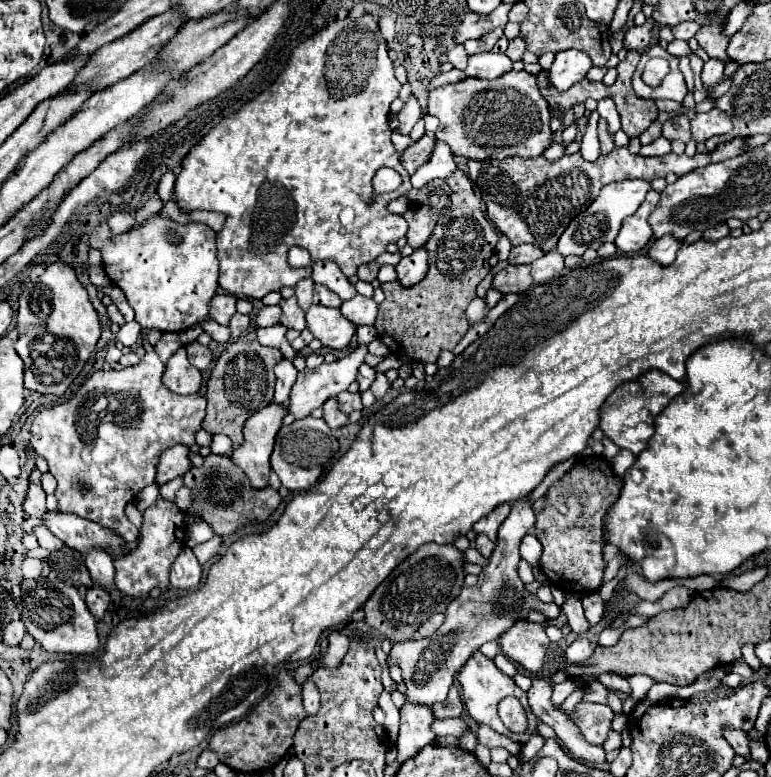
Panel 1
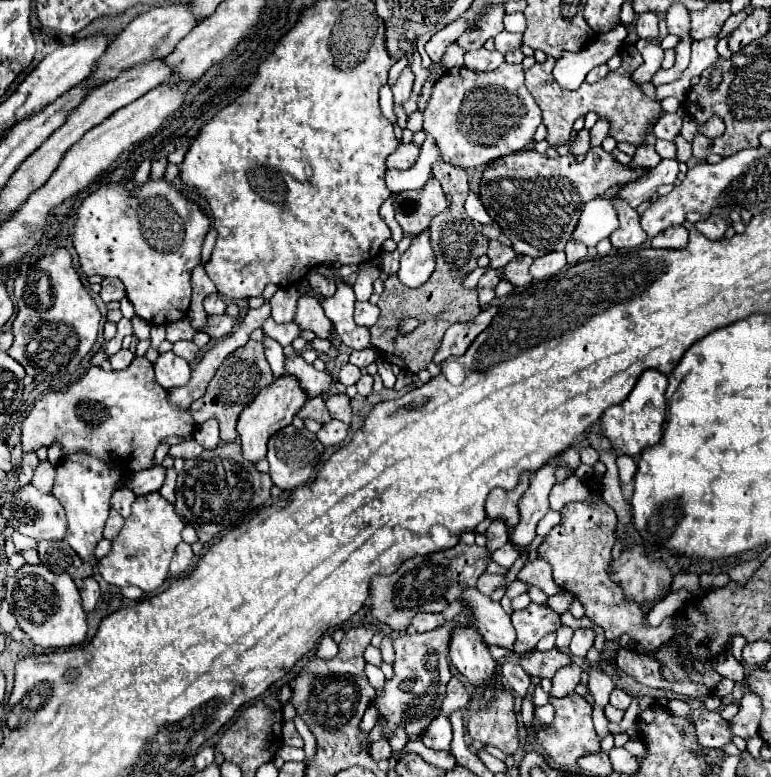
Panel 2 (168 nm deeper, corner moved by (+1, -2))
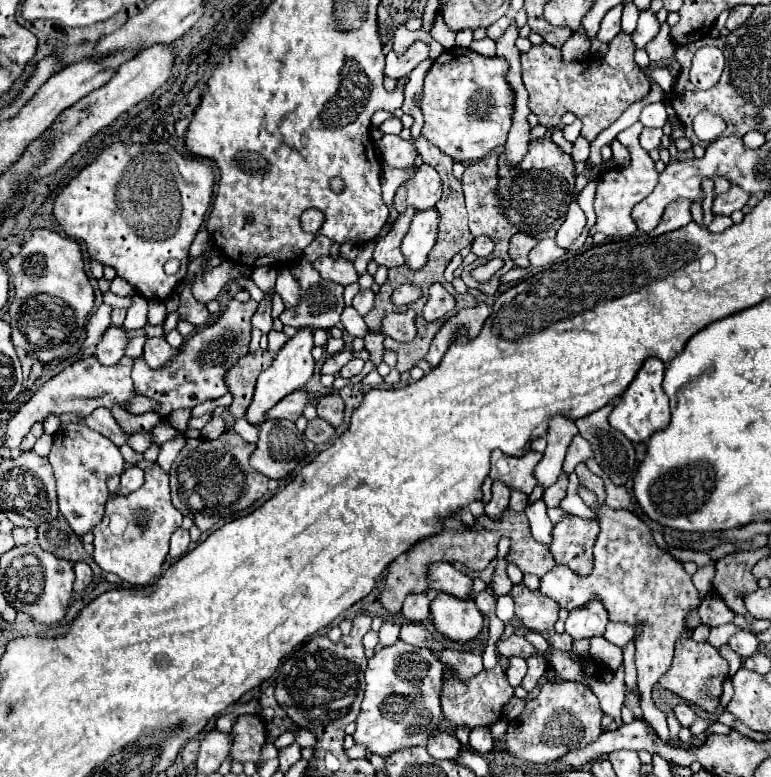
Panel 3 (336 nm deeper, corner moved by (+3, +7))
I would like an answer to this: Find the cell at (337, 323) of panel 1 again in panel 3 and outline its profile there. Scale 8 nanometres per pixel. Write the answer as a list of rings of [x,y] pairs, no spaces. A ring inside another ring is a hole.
[[[287,268],[279,270],[279,274],[277,274],[275,292],[281,296],[285,308],[295,306],[295,300],[299,300],[299,284],[295,284],[295,278],[291,276],[291,272]]]

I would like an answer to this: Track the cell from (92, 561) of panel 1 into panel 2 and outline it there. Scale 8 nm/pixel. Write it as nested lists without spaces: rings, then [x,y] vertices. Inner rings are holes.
[[[75,453],[73,457],[63,459],[57,465],[57,477],[53,485],[53,495],[61,501],[67,511],[67,543],[79,553],[79,557],[89,563],[97,565],[99,559],[95,557],[95,547],[103,539],[103,525],[109,517],[109,499],[111,493],[121,487],[123,477],[117,469],[109,469],[103,461],[97,461],[85,453]]]

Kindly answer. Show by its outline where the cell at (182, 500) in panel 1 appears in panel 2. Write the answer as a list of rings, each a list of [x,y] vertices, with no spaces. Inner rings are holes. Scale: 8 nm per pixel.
[[[169,469],[167,473],[167,479],[165,479],[165,485],[159,489],[159,493],[169,501],[169,503],[175,503],[175,469]]]

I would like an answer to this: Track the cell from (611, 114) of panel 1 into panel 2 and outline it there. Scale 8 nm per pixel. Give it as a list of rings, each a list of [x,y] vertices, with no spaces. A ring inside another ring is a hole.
[[[599,117],[591,129],[591,145],[601,145],[605,137],[609,137],[609,121],[605,121],[605,117]]]

